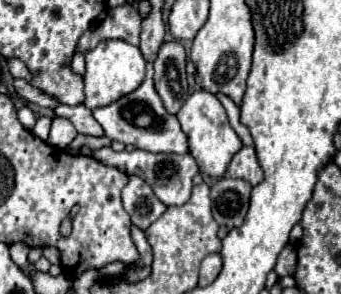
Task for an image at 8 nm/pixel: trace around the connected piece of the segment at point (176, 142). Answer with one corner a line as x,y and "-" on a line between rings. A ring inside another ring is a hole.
147,64
147,76
143,84
133,90
131,94
119,98
117,102
95,108
93,110
95,120
103,126
105,136
109,140
119,140
123,144
133,144
135,148
147,150
147,152
169,152
169,154
189,154
189,142
185,138
185,132
181,130
181,124
175,114
169,114
161,102
161,96
157,94
153,86
153,64

